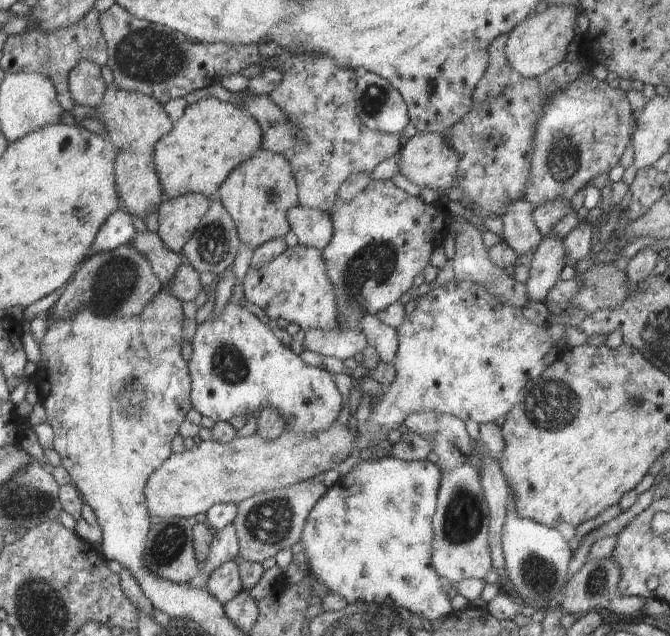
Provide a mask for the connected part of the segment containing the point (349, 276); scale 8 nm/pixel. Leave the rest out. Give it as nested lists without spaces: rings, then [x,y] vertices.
[[[377,180],[358,191],[352,200],[336,197],[328,214],[333,222],[333,235],[321,251],[325,270],[336,297],[340,331],[358,331],[363,315],[377,315],[388,305],[407,297],[420,281],[434,249],[448,236],[451,220],[443,202],[426,203],[420,196],[412,196],[393,182]]]

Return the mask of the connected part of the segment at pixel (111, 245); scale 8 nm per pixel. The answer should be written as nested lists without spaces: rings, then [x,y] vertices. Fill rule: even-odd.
[[[122,208],[116,209],[106,218],[98,234],[93,238],[91,249],[85,254],[86,260],[100,252],[111,251],[129,244],[135,232],[132,216]]]

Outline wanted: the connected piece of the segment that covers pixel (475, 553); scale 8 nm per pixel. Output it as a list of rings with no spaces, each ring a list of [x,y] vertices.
[[[468,462],[459,464],[456,468],[442,471],[437,497],[437,509],[433,516],[434,540],[431,563],[440,578],[446,578],[448,582],[455,585],[466,578],[482,578],[484,580],[491,577],[493,566],[488,540],[489,516],[491,514],[486,495],[481,487],[479,472]]]

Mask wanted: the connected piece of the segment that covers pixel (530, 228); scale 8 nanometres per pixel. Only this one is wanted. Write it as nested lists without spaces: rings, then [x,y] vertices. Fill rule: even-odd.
[[[524,198],[516,199],[507,204],[507,209],[501,214],[503,220],[503,240],[506,241],[520,256],[533,250],[540,244],[543,234],[538,230],[532,218],[533,206]]]

